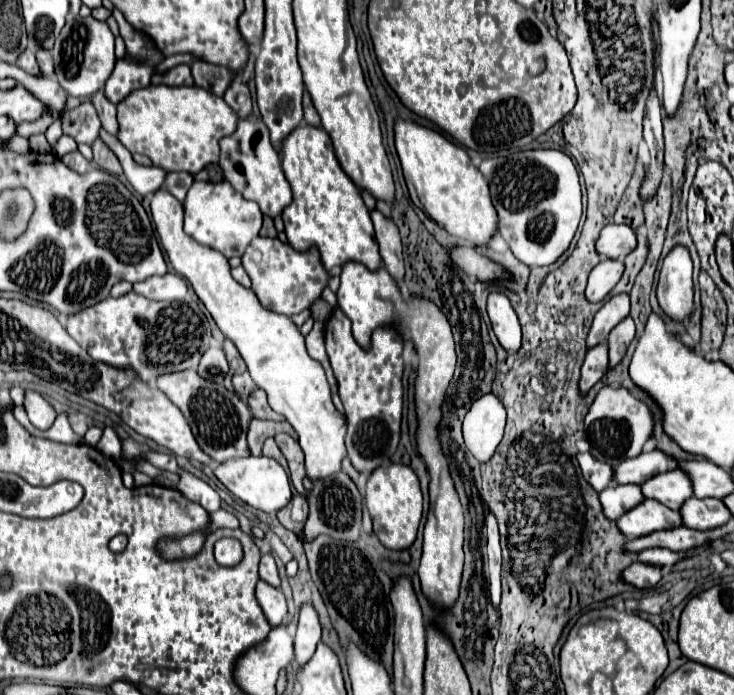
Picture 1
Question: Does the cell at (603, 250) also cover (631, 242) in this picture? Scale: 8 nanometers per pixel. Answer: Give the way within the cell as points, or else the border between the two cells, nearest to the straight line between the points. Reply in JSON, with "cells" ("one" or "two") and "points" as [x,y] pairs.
{"cells":"one","points":[[617,240]]}

